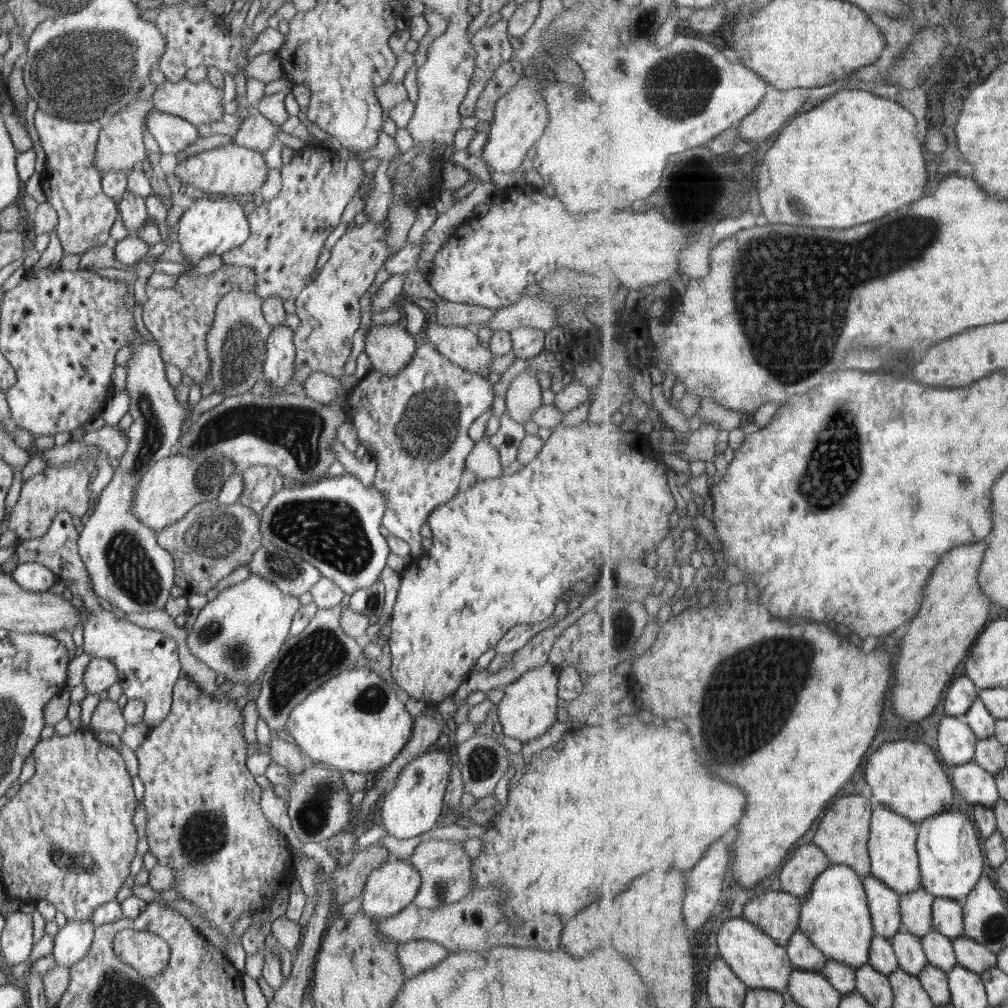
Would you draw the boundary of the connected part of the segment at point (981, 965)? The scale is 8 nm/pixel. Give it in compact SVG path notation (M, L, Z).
M968 934L955 937L954 944L959 964L971 968L974 972L983 973L999 966L999 953Z

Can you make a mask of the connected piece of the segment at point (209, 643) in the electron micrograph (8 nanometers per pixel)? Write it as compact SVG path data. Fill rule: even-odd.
M250 574L246 580L230 585L214 600L206 603L196 616L194 625L187 631L188 648L196 658L207 664L217 675L224 676L226 682L256 683L277 657L284 641L289 637L294 615L300 606L298 597L282 592L273 582L261 576Z

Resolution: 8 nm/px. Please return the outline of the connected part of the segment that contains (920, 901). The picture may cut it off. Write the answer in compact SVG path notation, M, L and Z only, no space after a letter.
M928 889L903 893L903 917L906 930L926 936L935 930L935 902L937 896Z

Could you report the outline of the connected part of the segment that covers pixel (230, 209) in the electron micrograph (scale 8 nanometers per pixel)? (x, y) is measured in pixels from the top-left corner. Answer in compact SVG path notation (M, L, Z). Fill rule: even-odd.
M196 196L176 225L178 243L186 260L196 262L206 256L221 256L232 251L250 237L249 220L244 214L242 201L236 197L219 196L209 199Z

